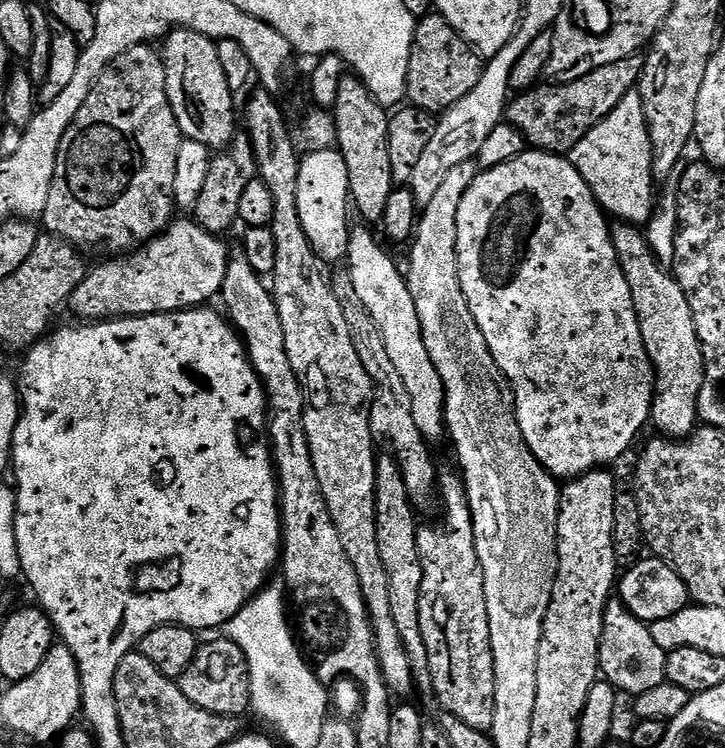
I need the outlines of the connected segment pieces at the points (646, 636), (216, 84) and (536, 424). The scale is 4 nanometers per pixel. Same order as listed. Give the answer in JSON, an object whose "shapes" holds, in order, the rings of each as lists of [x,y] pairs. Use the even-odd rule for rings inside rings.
{"shapes":[[[[619,599],[608,601],[604,615],[604,641],[600,643],[600,670],[607,683],[621,693],[629,692],[629,697],[640,696],[666,681],[667,657],[664,648],[654,642],[654,634],[649,625],[634,618],[634,614],[630,614]]],[[[177,28],[168,33],[163,44],[168,101],[174,110],[181,137],[202,142],[202,146],[209,150],[227,149],[235,139],[238,127],[236,112],[232,109],[234,97],[230,86],[226,86],[222,62],[218,62],[217,41],[185,28]]],[[[526,150],[518,158],[502,166],[481,171],[470,190],[466,190],[462,206],[458,206],[458,270],[462,294],[466,294],[470,314],[474,314],[478,330],[482,330],[482,338],[486,338],[486,346],[490,346],[494,362],[498,362],[502,374],[512,385],[512,392],[516,395],[518,426],[522,426],[522,438],[526,438],[526,446],[530,446],[534,458],[538,458],[538,462],[551,476],[564,482],[595,472],[601,466],[612,466],[608,464],[622,459],[631,450],[632,443],[639,438],[640,431],[649,427],[656,372],[652,369],[646,346],[642,342],[634,298],[630,294],[630,286],[622,274],[622,266],[612,245],[612,233],[606,213],[592,193],[591,186],[583,180],[582,174],[571,161],[560,154]]]]}

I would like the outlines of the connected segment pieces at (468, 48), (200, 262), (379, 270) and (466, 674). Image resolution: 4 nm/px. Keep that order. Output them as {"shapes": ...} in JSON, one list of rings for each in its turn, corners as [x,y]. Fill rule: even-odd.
{"shapes":[[[[429,14],[419,17],[408,63],[406,93],[407,99],[415,107],[433,114],[443,114],[466,98],[474,86],[478,86],[483,73],[480,53],[460,37],[458,30],[454,30],[444,16]]],[[[177,219],[168,225],[163,233],[149,240],[143,250],[137,250],[127,258],[116,258],[113,264],[93,267],[77,286],[70,301],[70,309],[84,322],[103,322],[134,316],[158,316],[162,312],[179,312],[189,308],[207,305],[208,300],[216,300],[226,278],[229,245],[224,245],[219,235],[208,233],[195,219]]],[[[353,227],[348,234],[348,255],[352,285],[362,298],[362,306],[370,310],[370,318],[378,322],[378,330],[382,330],[382,339],[386,342],[386,350],[394,367],[398,369],[410,393],[410,407],[414,413],[414,422],[418,430],[430,442],[445,439],[444,399],[446,390],[442,382],[442,374],[430,362],[430,350],[426,350],[426,342],[422,338],[422,326],[418,322],[418,310],[414,310],[414,298],[410,298],[408,281],[402,268],[388,257],[388,252],[372,237],[368,228]]],[[[441,475],[438,500],[441,505],[444,503],[444,521],[437,528],[432,524],[418,527],[418,554],[422,554],[420,621],[422,638],[428,651],[428,665],[432,671],[432,692],[440,699],[447,715],[462,718],[462,722],[466,722],[466,726],[474,726],[474,730],[488,732],[494,722],[494,658],[490,646],[490,622],[486,614],[484,575],[476,553],[472,511],[468,505],[463,475]]]]}

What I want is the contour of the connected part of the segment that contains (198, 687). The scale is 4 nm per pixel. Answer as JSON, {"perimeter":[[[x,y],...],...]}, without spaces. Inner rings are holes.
{"perimeter":[[[220,638],[220,640],[212,640],[207,644],[207,642],[201,643],[200,649],[196,651],[196,657],[194,658],[194,662],[190,666],[190,670],[186,670],[186,674],[182,674],[178,681],[180,689],[182,690],[182,694],[186,694],[186,698],[190,698],[190,702],[194,702],[194,706],[198,706],[202,710],[206,710],[207,712],[213,712],[214,714],[218,714],[219,716],[235,716],[237,718],[243,717],[243,712],[246,713],[250,708],[250,686],[248,685],[248,663],[246,662],[246,658],[242,650],[234,644],[230,639]]]}

